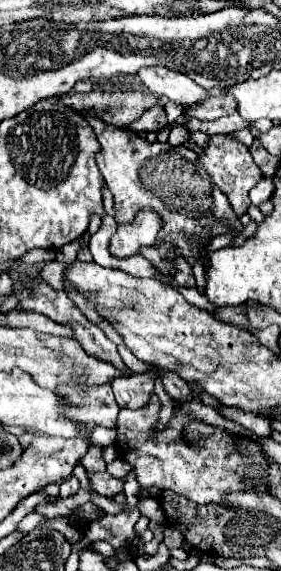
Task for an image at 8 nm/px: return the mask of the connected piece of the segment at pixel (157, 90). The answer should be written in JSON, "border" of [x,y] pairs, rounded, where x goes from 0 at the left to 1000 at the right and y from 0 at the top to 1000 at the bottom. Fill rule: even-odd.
{"border":[[[516,117],[498,121],[488,131],[505,145],[537,156],[552,170],[587,166],[630,180],[701,180],[737,163],[751,163],[751,170],[786,166],[786,156],[744,156],[744,159],[715,156],[694,142],[680,142],[651,128],[630,128],[587,117]]]}

